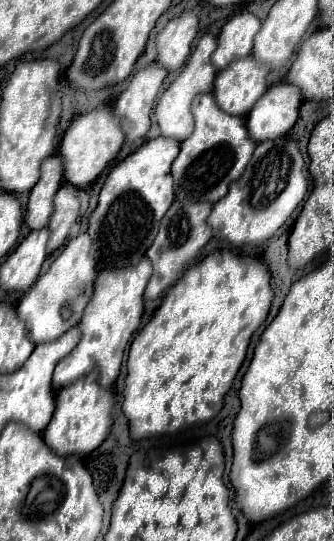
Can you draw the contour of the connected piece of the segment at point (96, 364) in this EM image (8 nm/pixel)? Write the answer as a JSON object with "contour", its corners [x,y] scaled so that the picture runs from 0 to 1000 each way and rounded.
{"contour":[[[434,473],[410,492],[386,492],[368,499],[314,499],[290,510],[278,529],[278,547],[266,551],[266,566],[254,566],[254,577],[231,599],[243,610],[243,628],[219,643],[219,651],[165,677],[165,691],[159,691],[165,721],[219,710],[219,702],[260,695],[278,684],[296,684],[290,699],[308,717],[338,713],[344,699],[356,695],[374,640],[386,636],[392,621],[404,617],[422,595],[428,536],[452,514],[446,488],[452,481]]]}

